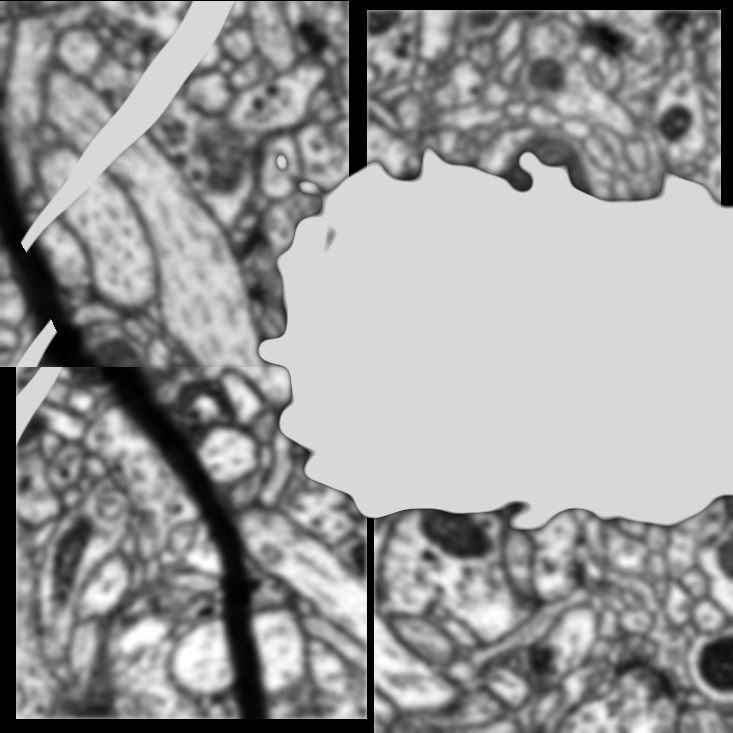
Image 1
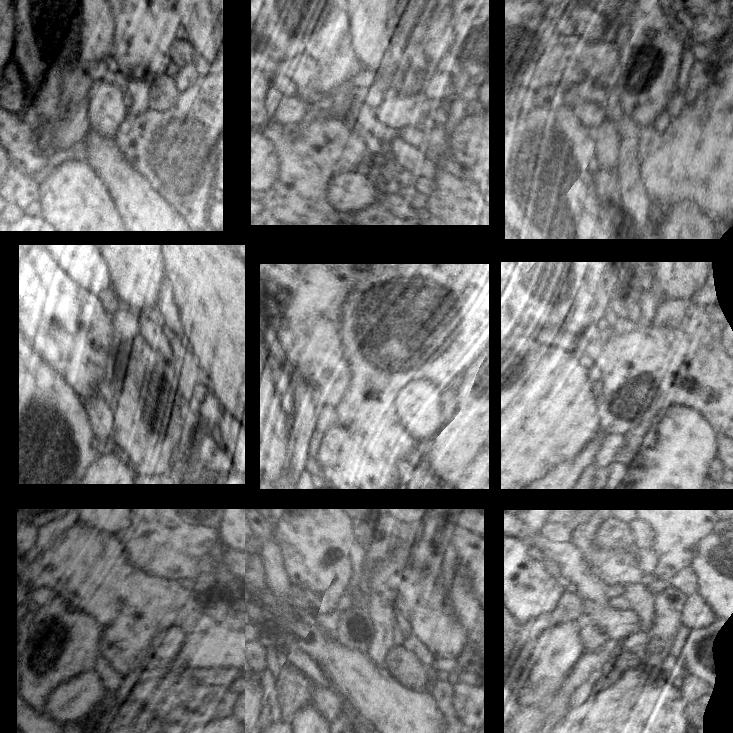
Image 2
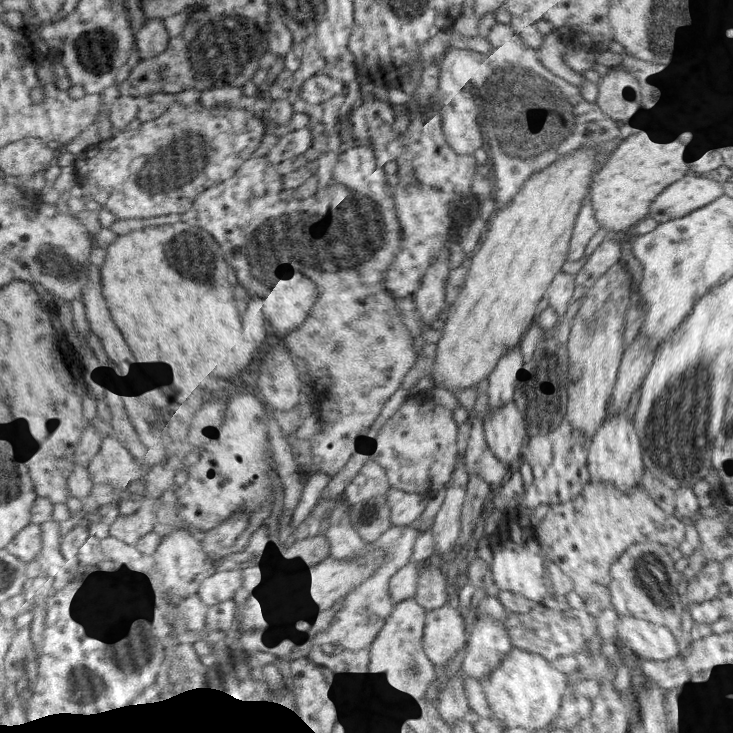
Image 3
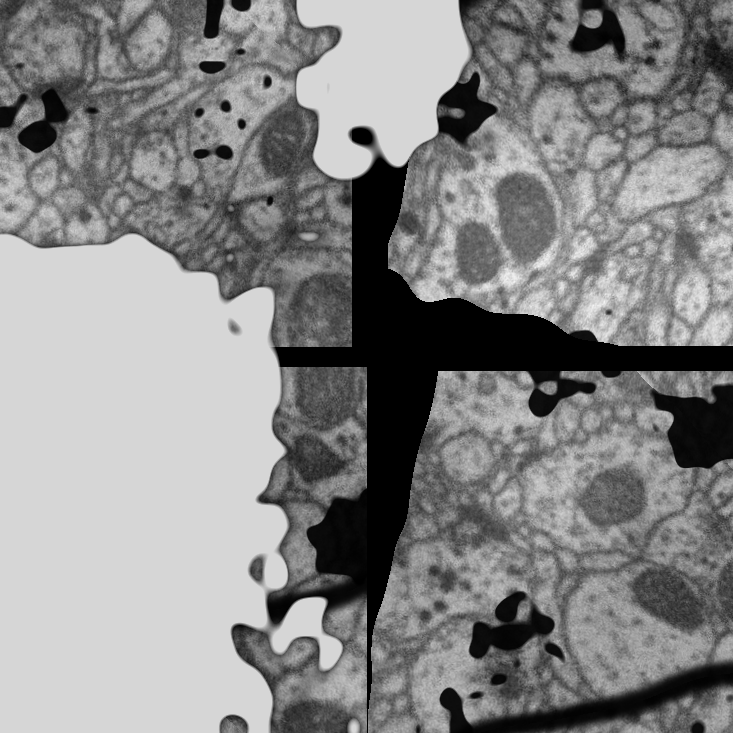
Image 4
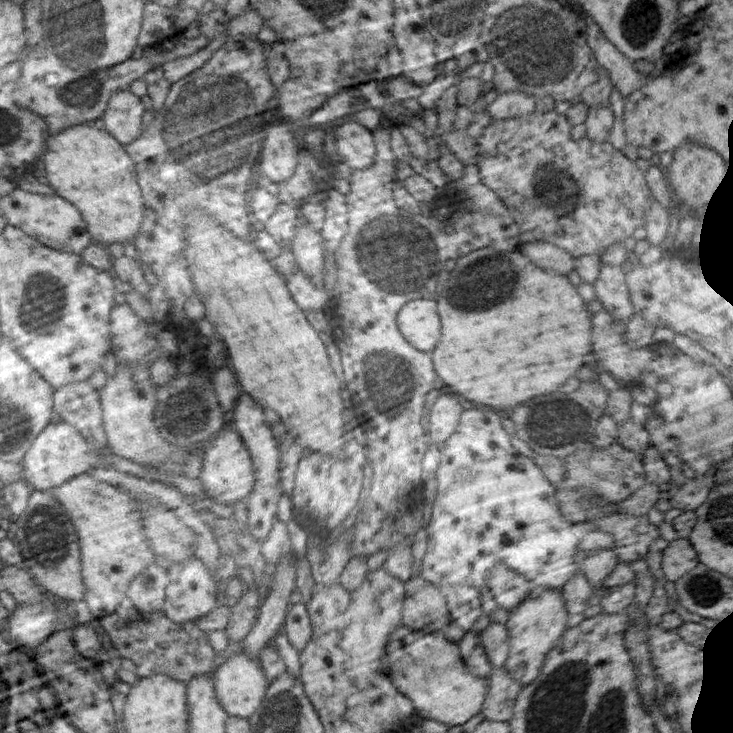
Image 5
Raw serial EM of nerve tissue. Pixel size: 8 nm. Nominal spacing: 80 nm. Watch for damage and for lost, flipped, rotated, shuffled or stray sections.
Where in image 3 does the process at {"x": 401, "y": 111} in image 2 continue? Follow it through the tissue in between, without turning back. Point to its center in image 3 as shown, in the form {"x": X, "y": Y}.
{"x": 318, "y": 89}

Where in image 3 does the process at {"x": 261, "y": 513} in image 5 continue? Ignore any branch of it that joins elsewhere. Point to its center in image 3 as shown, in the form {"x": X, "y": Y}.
{"x": 503, "y": 386}

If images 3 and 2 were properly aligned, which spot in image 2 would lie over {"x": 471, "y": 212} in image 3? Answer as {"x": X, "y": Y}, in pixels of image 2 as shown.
{"x": 266, "y": 290}

